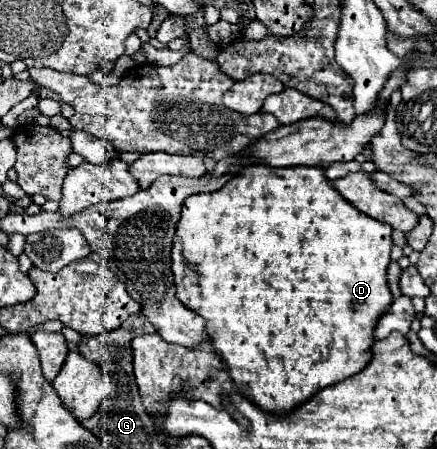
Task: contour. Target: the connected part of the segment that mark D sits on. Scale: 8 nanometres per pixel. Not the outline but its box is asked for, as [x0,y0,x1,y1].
[173,165,393,415]

